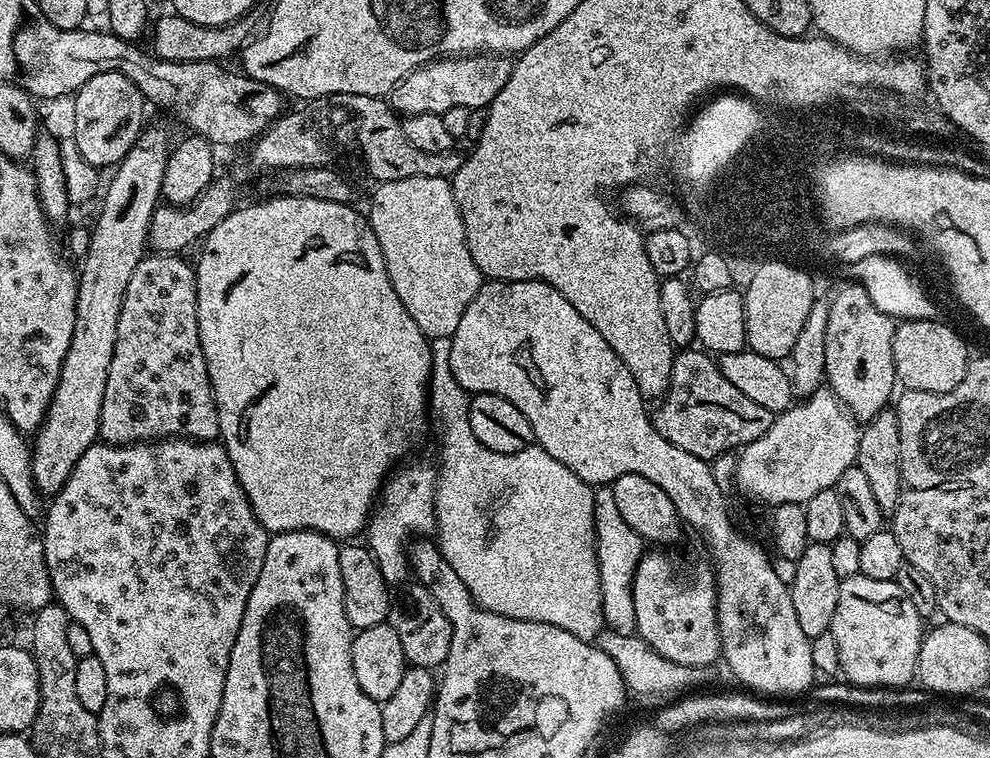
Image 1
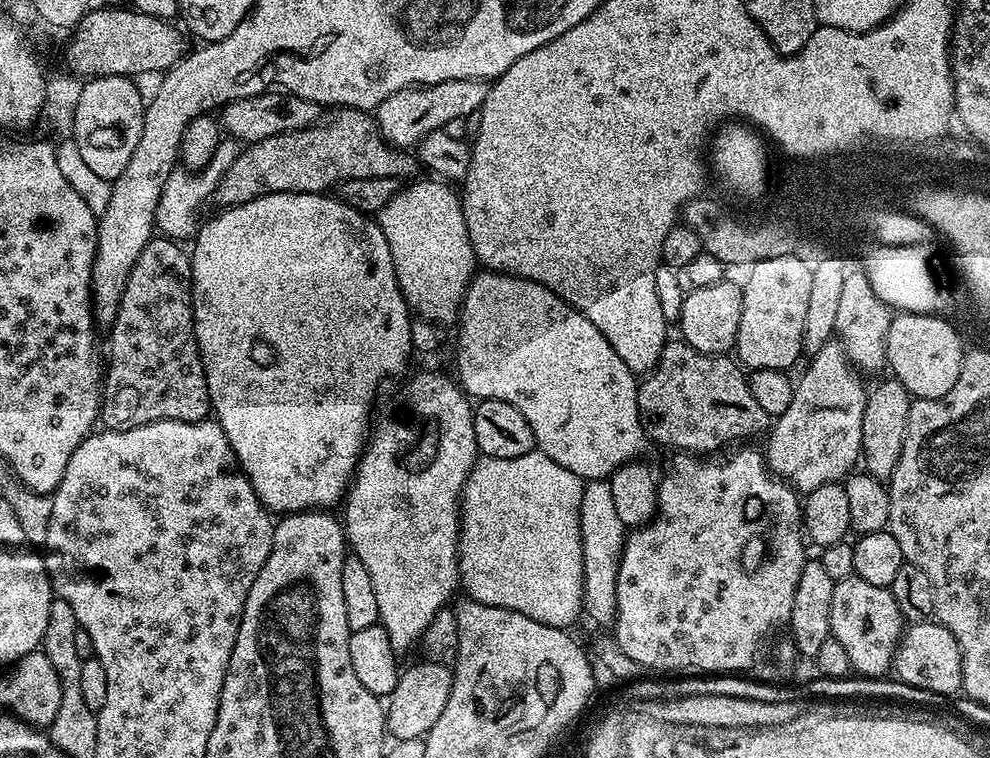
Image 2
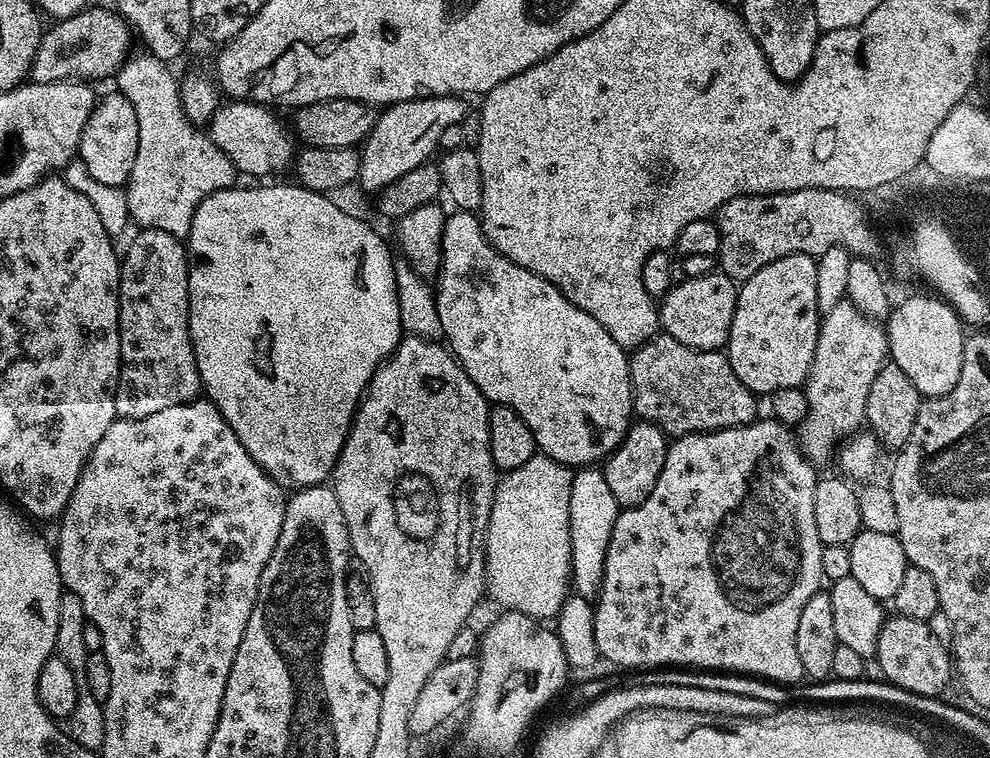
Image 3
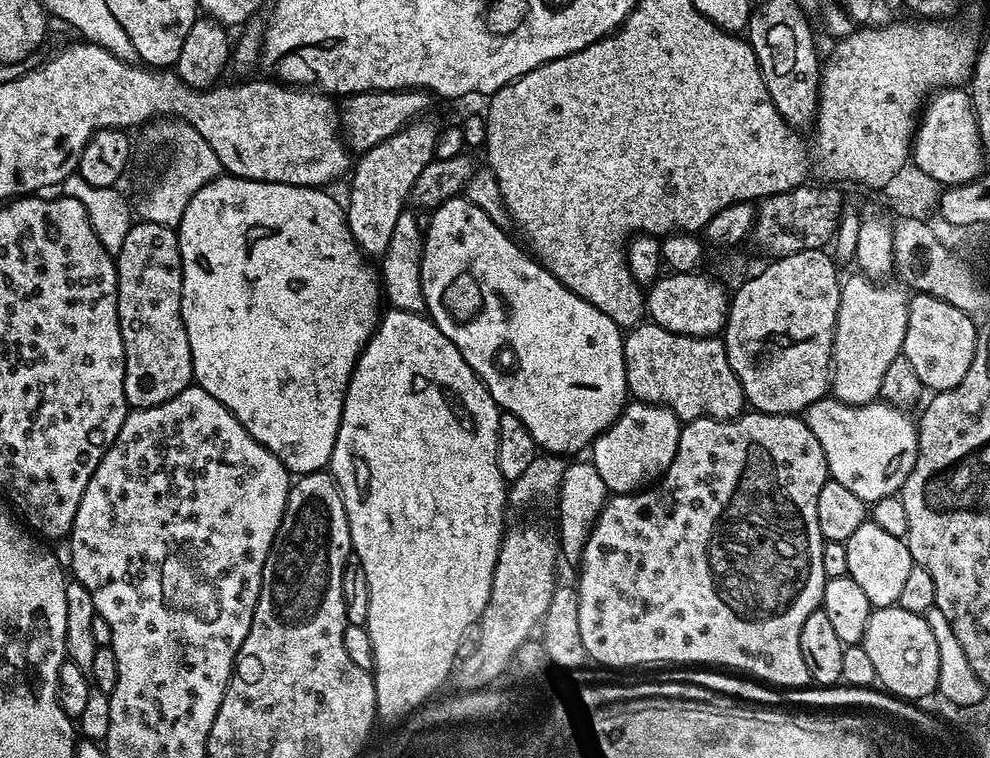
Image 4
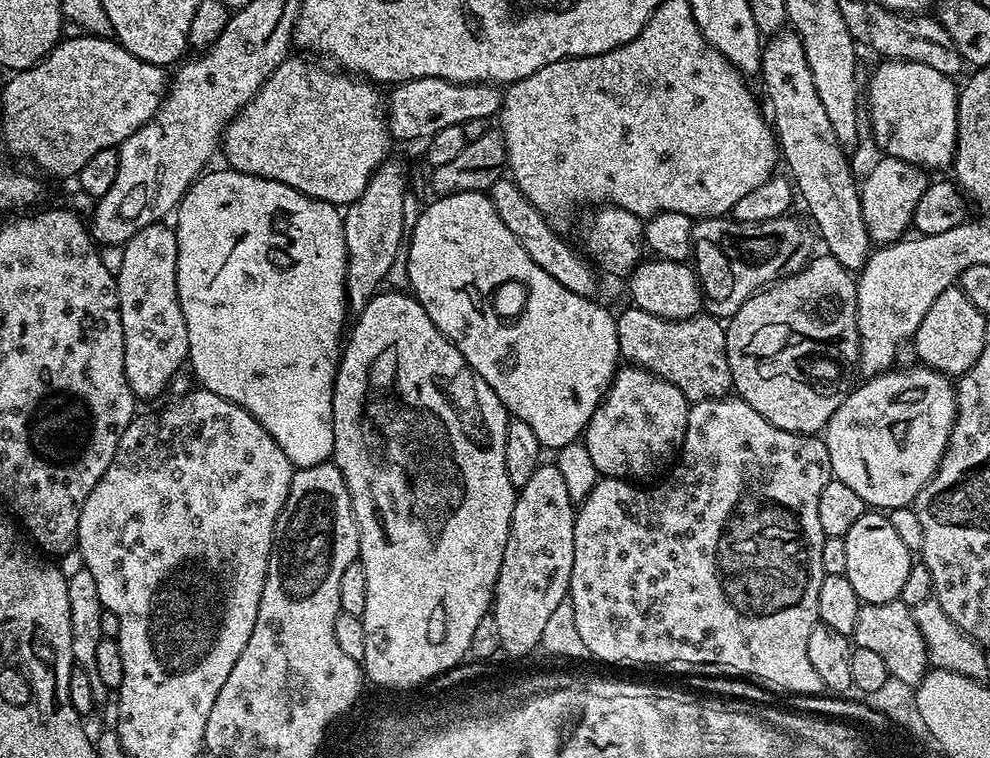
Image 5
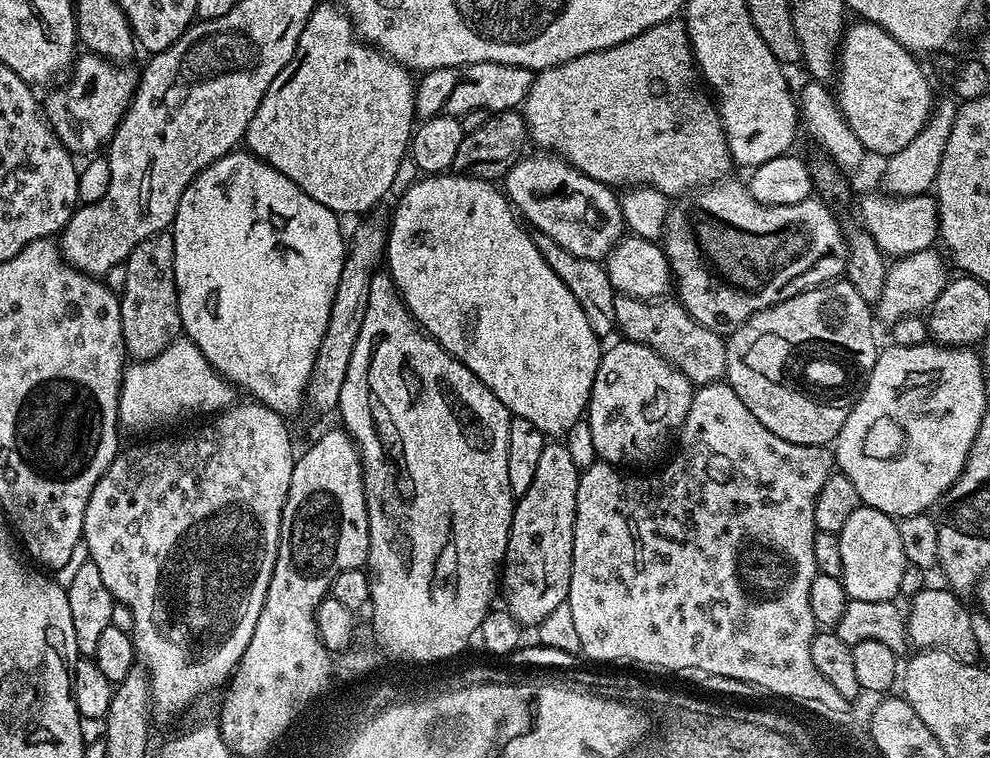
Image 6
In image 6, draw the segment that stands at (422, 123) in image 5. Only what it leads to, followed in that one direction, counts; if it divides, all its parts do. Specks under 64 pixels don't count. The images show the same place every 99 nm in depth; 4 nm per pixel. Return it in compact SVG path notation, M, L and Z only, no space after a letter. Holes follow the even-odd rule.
M478 62L465 68L435 68L423 73L416 85L417 117L429 120L435 116L459 118L471 112L511 112L523 105L533 75L533 69L498 62Z

